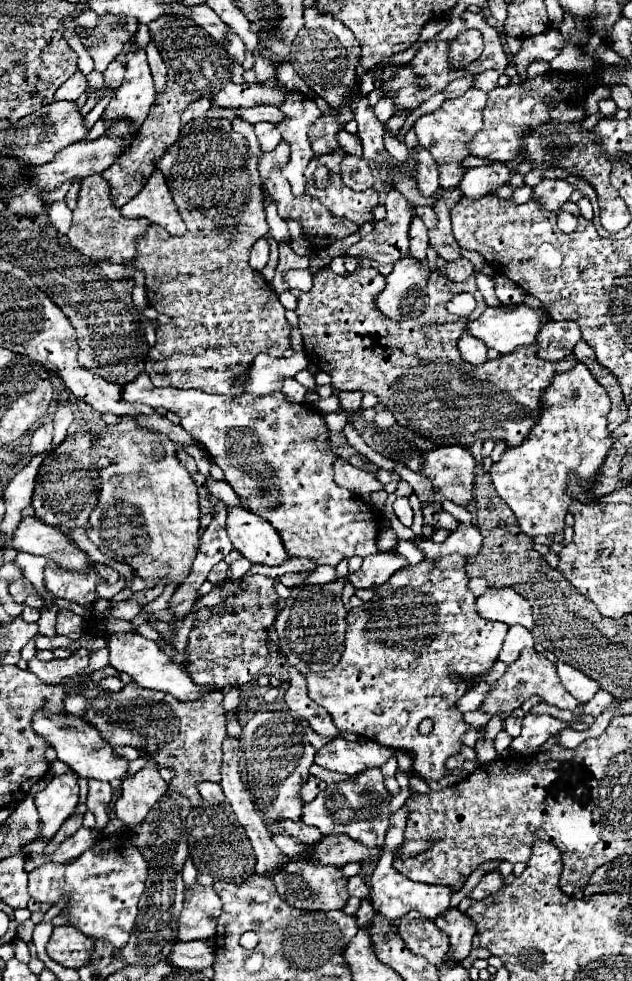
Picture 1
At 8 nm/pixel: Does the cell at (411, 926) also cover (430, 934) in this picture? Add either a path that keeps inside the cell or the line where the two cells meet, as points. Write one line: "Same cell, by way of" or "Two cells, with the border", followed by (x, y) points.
Same cell, by way of (427, 934)

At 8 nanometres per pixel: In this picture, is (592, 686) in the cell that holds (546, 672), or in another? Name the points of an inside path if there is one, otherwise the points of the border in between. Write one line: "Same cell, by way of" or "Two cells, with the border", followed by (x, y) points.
Two cells, with the border (556, 664), (557, 674), (563, 686), (569, 691), (571, 696), (574, 696), (584, 705)

